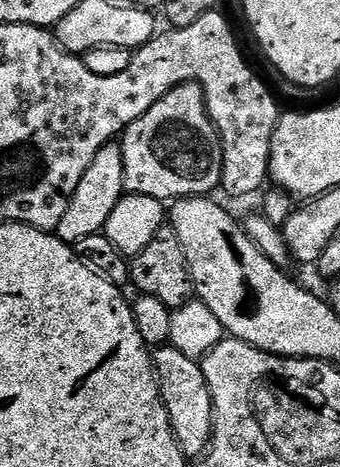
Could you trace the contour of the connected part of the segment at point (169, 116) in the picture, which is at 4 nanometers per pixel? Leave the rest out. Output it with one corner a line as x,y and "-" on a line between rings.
195,82
175,86
145,116
129,124
121,135
123,147
123,188
128,194
153,196
167,204
180,198
207,196
218,191
223,180
223,149
217,128
207,115
203,90

